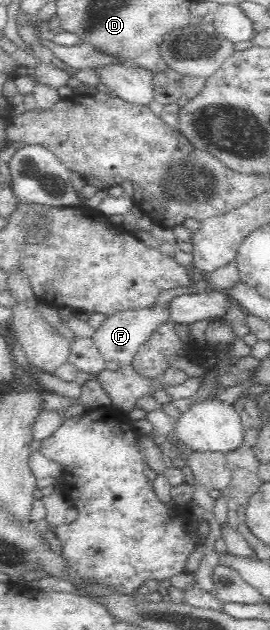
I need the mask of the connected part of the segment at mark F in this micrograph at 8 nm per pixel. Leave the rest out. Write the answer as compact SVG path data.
M171 304L149 305L146 308L131 308L117 312L109 318L93 334L93 341L97 342L97 347L101 350L104 359L104 370L117 371L123 366L132 365L134 357L139 348L147 343L155 332L165 324L173 323L171 319Z

